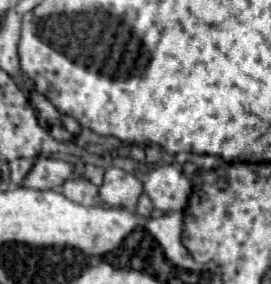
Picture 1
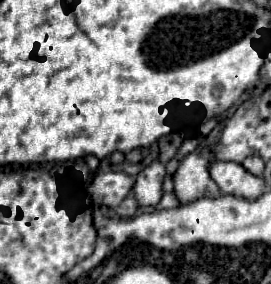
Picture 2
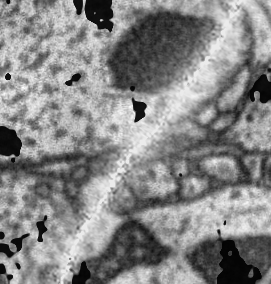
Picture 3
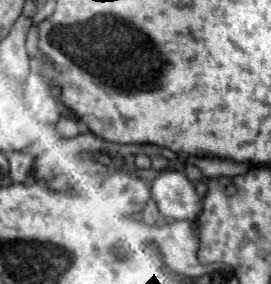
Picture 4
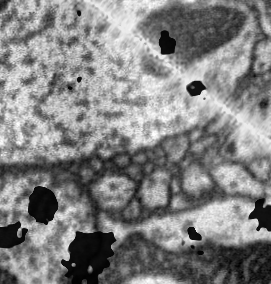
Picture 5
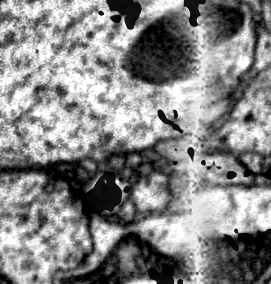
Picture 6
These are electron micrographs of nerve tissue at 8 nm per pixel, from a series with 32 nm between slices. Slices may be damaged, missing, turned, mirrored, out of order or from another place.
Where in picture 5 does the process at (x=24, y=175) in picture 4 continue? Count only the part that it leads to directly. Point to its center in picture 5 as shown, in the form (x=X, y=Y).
(x=259, y=168)

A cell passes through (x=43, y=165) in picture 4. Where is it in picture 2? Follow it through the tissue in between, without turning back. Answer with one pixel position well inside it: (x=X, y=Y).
(x=232, y=178)

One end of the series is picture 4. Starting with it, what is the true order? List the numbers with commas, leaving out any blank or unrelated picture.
4, 3, 1, 6, 5, 2

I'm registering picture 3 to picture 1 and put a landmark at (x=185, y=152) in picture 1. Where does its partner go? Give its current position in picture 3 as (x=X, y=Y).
(x=82, y=158)

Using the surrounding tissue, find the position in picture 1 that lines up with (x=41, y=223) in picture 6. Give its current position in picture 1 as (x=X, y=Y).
(x=229, y=217)

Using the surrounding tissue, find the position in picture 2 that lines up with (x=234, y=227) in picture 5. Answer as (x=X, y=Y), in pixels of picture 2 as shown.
(x=228, y=224)

